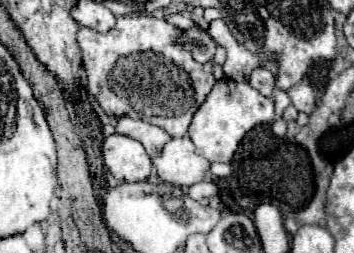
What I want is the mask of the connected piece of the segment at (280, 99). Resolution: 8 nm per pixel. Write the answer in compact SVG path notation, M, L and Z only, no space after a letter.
M276 89L274 91L274 103L276 103L276 117L282 117L282 113L284 113L284 109L292 103L290 101L290 97L288 97L288 93L286 91L282 91L282 89Z

